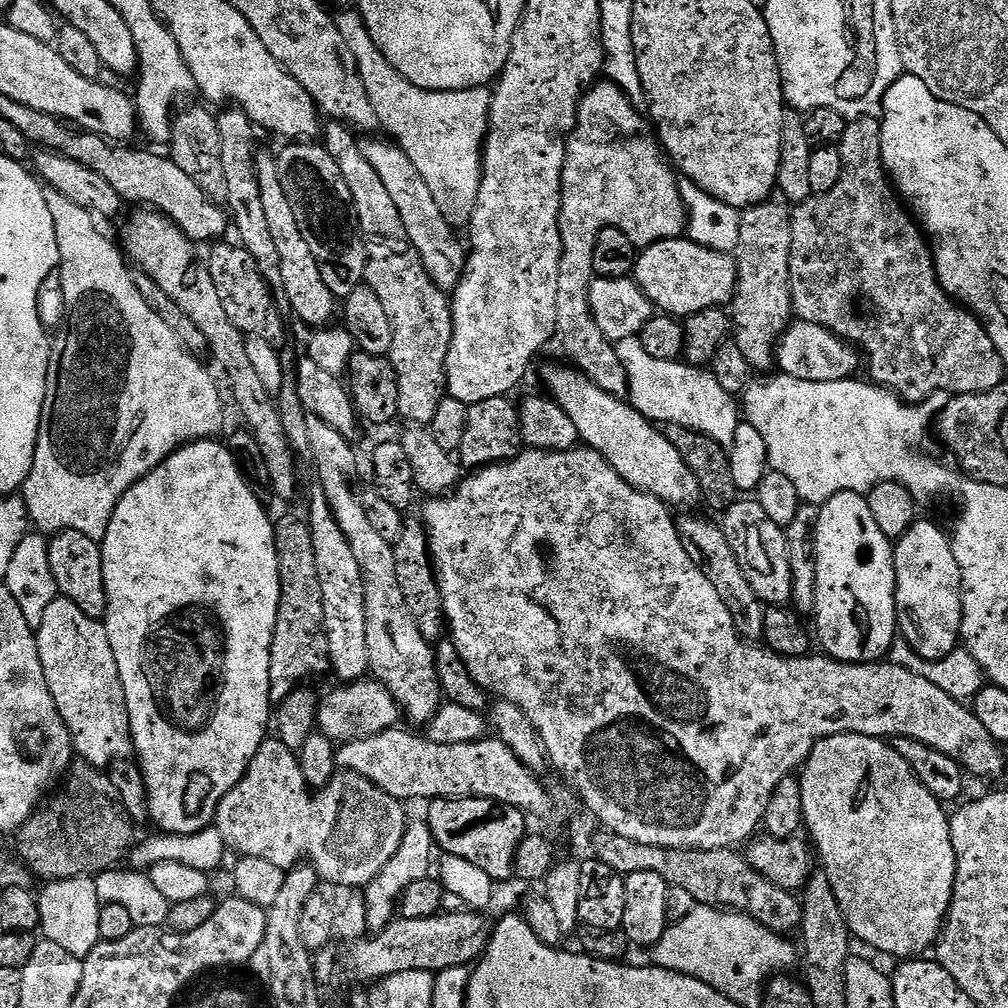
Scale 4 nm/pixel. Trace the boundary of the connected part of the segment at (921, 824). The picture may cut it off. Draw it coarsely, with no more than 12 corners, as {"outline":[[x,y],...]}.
{"outline":[[819,740],[806,832],[848,931],[939,941],[949,813],[891,743]]}

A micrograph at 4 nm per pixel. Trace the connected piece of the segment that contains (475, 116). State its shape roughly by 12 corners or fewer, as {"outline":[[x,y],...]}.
{"outline":[[359,11],[335,22],[449,224],[478,202],[492,92],[431,92],[386,62]]}

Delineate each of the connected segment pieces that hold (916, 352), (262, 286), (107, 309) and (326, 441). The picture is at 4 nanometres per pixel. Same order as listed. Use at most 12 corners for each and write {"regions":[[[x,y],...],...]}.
{"regions":[[[848,120],[792,213],[792,311],[905,402],[1006,361]],[[239,243],[211,245],[226,318],[280,346],[284,316]],[[45,187],[64,337],[22,499],[103,541],[224,420],[93,213]],[[307,415],[319,487],[364,579],[368,668],[420,726],[437,653],[370,524],[349,437]]]}

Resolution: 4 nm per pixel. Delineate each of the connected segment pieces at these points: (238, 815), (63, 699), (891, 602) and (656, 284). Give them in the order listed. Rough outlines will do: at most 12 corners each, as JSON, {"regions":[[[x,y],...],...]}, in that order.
{"regions":[[[265,739],[214,828],[236,854],[292,860],[292,764]],[[63,598],[36,645],[75,755],[135,755],[104,624]],[[867,495],[816,520],[815,633],[844,664],[898,632],[896,557]],[[687,238],[637,255],[637,286],[661,313],[731,305],[735,259]]]}

